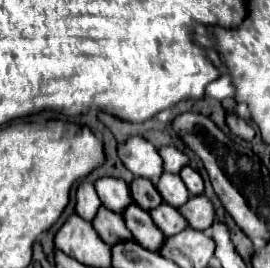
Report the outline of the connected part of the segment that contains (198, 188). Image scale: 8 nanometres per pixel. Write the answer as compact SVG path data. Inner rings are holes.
M186 167L186 169L180 171L180 177L184 179L184 183L186 183L186 187L188 187L188 191L192 195L204 193L204 181L202 181L202 177L200 177L198 171L194 171L192 167Z

